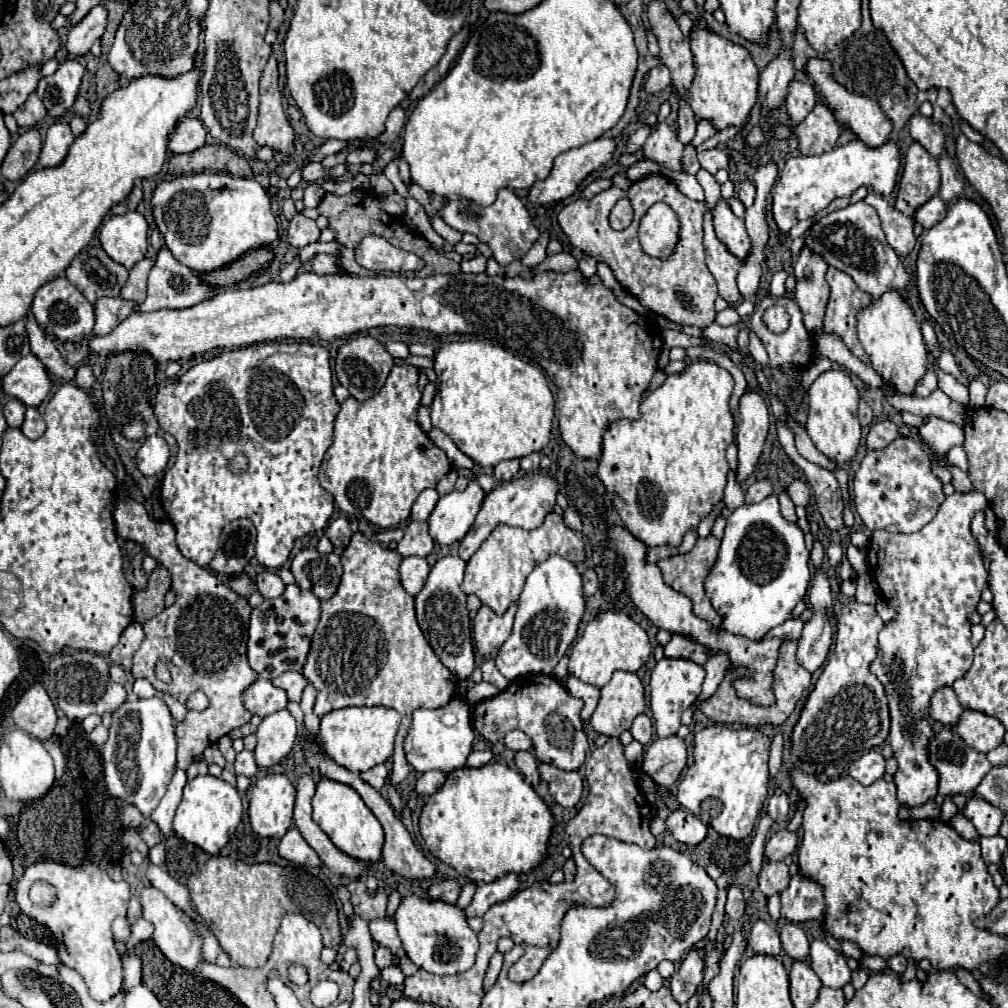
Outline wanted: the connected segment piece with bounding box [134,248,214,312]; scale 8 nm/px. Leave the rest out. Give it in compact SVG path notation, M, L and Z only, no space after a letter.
M162 248L158 252L154 268L148 276L148 298L144 304L136 306L134 312L154 312L154 310L162 310L162 308L190 308L196 302L202 302L212 296L214 296L212 290L204 290L204 286L200 286L200 278L196 278L196 272L192 272L188 266L180 264L170 254L168 248Z

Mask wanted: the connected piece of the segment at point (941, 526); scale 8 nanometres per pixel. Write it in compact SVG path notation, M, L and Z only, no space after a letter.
M956 492L942 502L938 514L922 530L914 534L890 534L886 530L874 530L870 536L870 572L878 582L884 600L896 612L896 618L886 622L878 634L878 654L870 664L870 672L882 682L890 706L892 722L888 742L894 750L894 758L898 760L898 772L894 776L894 782L898 786L900 804L920 806L926 800L934 798L938 792L938 772L928 760L928 744L934 736L934 730L928 722L928 708L930 698L936 690L952 686L972 666L974 646L970 644L970 614L976 610L976 604L980 602L980 592L988 586L988 570L980 556L978 544L970 532L970 520L976 514L976 510L982 508L986 508L984 494Z

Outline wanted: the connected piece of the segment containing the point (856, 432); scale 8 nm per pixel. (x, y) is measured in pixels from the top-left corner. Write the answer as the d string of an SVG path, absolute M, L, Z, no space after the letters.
M834 368L818 376L818 380L810 386L810 414L806 422L806 432L814 442L816 450L828 456L836 464L850 462L862 440L862 428L858 422L858 390L852 384L848 372Z

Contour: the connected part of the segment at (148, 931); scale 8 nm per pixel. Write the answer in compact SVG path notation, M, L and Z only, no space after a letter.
M138 918L136 924L132 926L132 934L130 934L130 942L132 944L138 944L138 942L144 942L152 936L154 932L154 926L146 920L146 918Z

